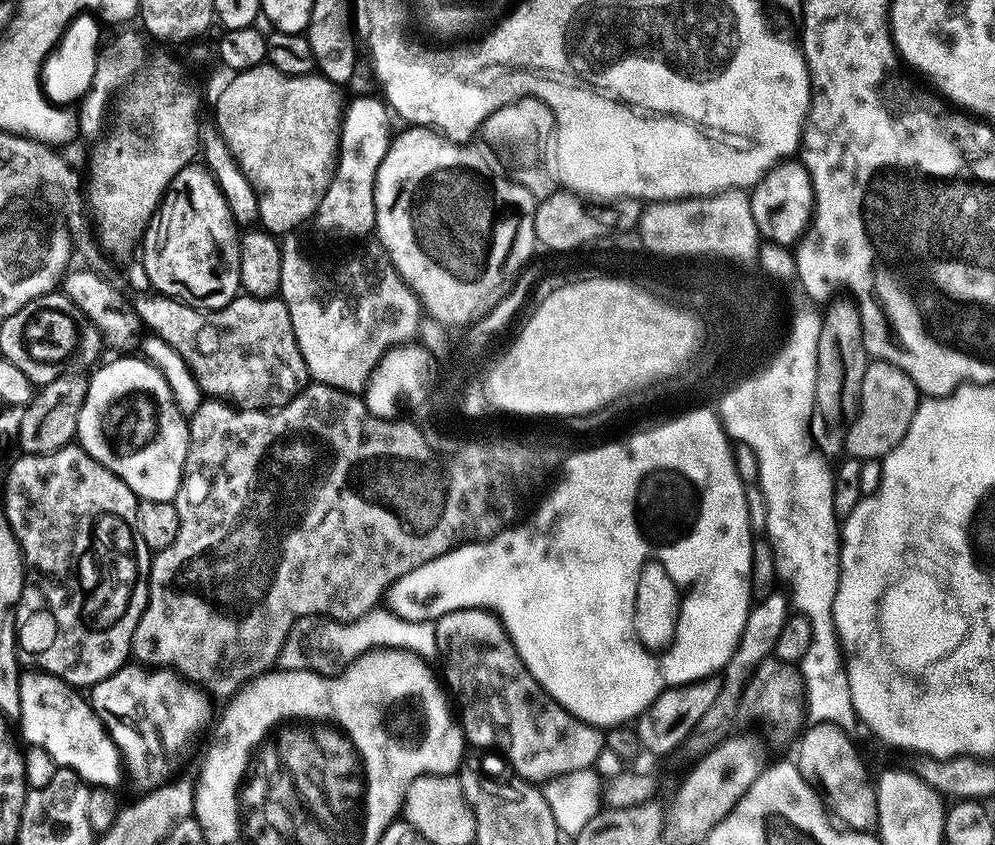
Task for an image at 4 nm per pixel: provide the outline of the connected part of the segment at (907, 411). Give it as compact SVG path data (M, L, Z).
M873 359L865 371L865 378L858 388L859 411L851 419L846 434L846 449L849 457L861 462L880 460L888 455L910 430L922 393L915 382L898 366L885 360Z

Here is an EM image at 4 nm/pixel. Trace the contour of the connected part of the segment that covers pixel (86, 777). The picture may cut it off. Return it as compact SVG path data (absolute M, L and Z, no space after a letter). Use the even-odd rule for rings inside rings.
M39 670L25 671L20 677L20 715L18 717L20 732L29 740L27 743L31 747L46 750L46 754L54 758L57 766L69 768L85 784L97 788L115 789L117 787L115 784L124 776L125 765L122 763L121 754L116 744L109 738L104 723L96 717L91 703L85 697L83 700L76 692L79 691L73 685L57 679L56 676L50 676Z

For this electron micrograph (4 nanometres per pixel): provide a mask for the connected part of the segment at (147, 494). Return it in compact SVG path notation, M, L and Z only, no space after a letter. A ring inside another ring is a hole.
M132 356L103 364L88 380L76 440L94 462L126 482L140 500L175 501L188 453L189 417L176 405L167 378L154 365Z

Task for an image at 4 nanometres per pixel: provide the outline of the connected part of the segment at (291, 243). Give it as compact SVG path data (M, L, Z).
M296 234L280 240L282 278L279 299L283 300L294 326L298 350L315 383L329 384L343 392L359 393L367 385L372 371L389 349L409 343L421 331L422 305L410 285L397 274L392 259L379 243L348 248L345 252L311 252Z

